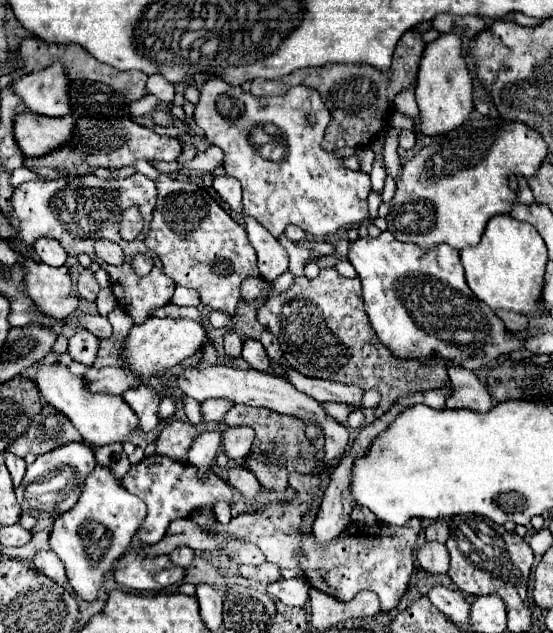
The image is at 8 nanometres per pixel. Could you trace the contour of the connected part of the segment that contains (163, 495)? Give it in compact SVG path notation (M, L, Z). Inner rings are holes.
M150 456L150 458L144 458L144 460L142 460L142 462L138 462L138 464L134 464L134 466L130 466L130 470L128 470L128 474L126 474L126 476L124 476L124 478L122 478L122 486L124 486L124 488L126 488L126 490L128 490L128 492L132 492L132 494L134 494L134 496L138 496L138 498L140 498L140 500L144 500L144 504L146 504L146 506L148 506L148 516L146 516L146 520L144 520L144 522L142 522L142 526L140 526L140 530L138 530L138 538L140 538L140 540L142 540L142 542L144 542L144 544L156 544L156 540L160 540L160 538L162 538L162 536L164 536L164 532L166 532L166 528L168 528L168 524L170 524L170 522L172 522L172 520L178 520L178 518L188 518L188 516L190 516L190 514L192 514L192 512L194 512L194 508L200 508L200 506L212 506L212 504L214 504L214 502L218 502L218 500L224 500L224 502L228 502L228 504L232 504L232 488L230 488L230 486L228 486L228 484L226 484L226 482L224 482L224 480L220 480L220 478L218 478L218 476L216 476L216 474L214 474L214 472L208 472L208 478L206 478L206 480L200 480L200 478L198 478L198 476L196 476L196 468L192 468L192 464L188 464L188 462L184 462L184 464L182 464L182 462L174 462L174 460L170 460L170 458L166 458L166 456ZM148 472L150 472L150 486L154 486L154 492L160 492L160 494L156 494L156 496L160 496L160 500L162 500L162 504L146 504L146 500L148 500L148 498L146 498L146 496L148 496L148 494L146 494L146 484L148 484L148 482L146 482L146 480L148 480Z

